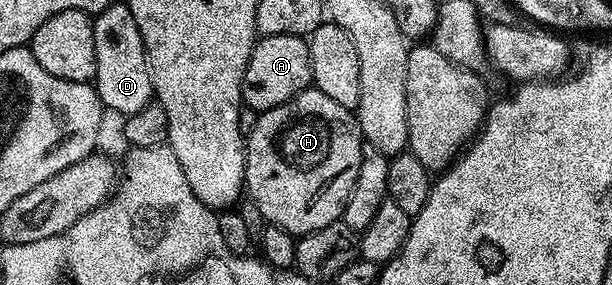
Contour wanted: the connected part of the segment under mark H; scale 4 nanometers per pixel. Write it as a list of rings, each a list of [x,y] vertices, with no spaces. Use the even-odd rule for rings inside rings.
[[[315,86],[307,88],[305,92],[298,93],[294,98],[282,102],[282,106],[274,106],[270,110],[259,113],[254,127],[254,134],[246,137],[246,151],[244,153],[244,187],[246,196],[257,203],[258,208],[269,224],[276,224],[282,230],[292,233],[299,238],[307,232],[322,230],[322,226],[330,226],[337,223],[344,215],[344,207],[354,190],[354,182],[358,178],[358,166],[362,166],[362,150],[365,146],[364,135],[360,132],[360,123],[355,118],[353,109],[346,106],[338,106],[338,102],[332,101],[327,94],[322,94]]]

